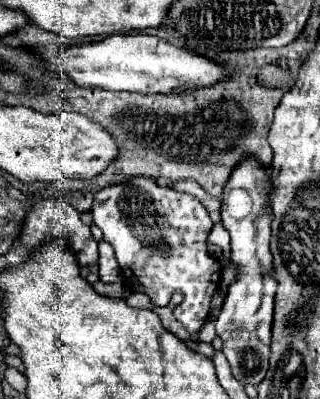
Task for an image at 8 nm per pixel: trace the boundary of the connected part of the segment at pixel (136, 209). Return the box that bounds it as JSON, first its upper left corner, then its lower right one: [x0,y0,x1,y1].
[92,178,222,340]

